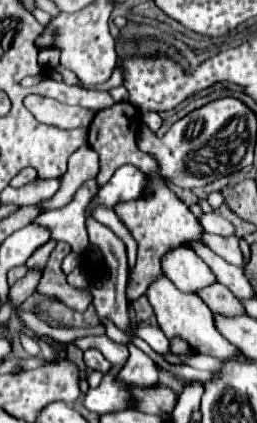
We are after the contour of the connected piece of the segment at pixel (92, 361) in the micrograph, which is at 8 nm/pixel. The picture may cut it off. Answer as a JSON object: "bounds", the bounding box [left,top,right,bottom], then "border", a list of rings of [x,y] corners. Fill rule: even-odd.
{"bounds":[84,349,112,373],"border":[[[96,349],[84,351],[84,363],[86,363],[86,367],[102,371],[102,373],[108,373],[112,369],[112,363],[108,359],[104,359],[104,355],[100,351],[96,351]]]}

